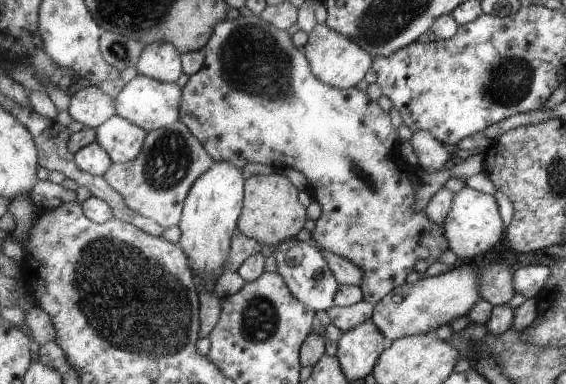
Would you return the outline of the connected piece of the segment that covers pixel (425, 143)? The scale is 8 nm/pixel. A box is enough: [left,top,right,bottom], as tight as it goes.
[411,130,451,173]

